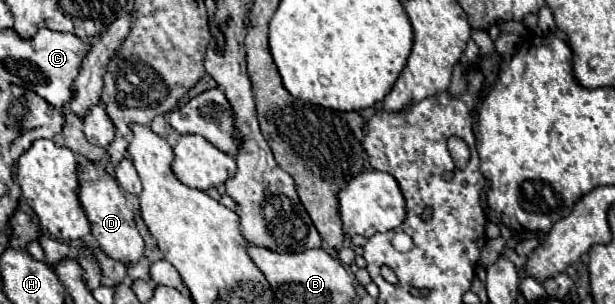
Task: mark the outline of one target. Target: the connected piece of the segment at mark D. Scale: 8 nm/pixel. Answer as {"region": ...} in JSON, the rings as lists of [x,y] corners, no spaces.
{"region":[[[87,161],[79,163],[77,169],[77,179],[79,179],[79,203],[89,219],[91,225],[91,235],[99,241],[99,247],[113,259],[123,261],[123,263],[135,263],[143,257],[143,239],[137,233],[133,213],[127,209],[127,199],[123,189],[117,185],[117,181],[105,171],[105,167],[97,161]]]}

